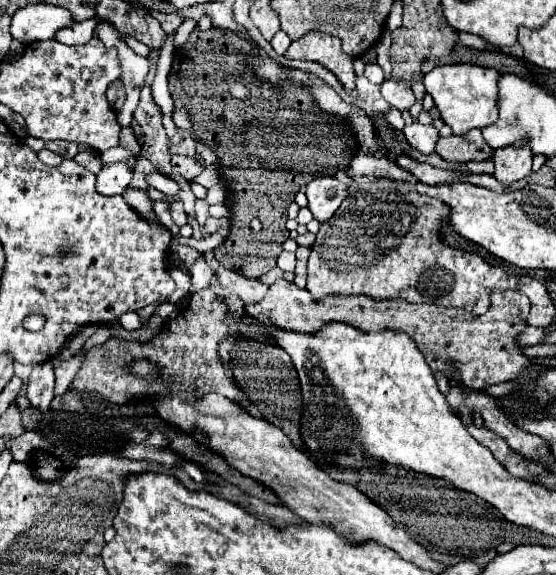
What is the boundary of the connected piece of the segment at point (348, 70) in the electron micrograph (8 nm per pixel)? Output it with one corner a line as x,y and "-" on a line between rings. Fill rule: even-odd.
309,32
297,42
291,42
291,46
285,52
287,58
295,60
311,60
317,64
323,64
327,70
331,70
347,94
355,92
355,72
353,72
353,58
345,56
341,50
341,40
323,32

